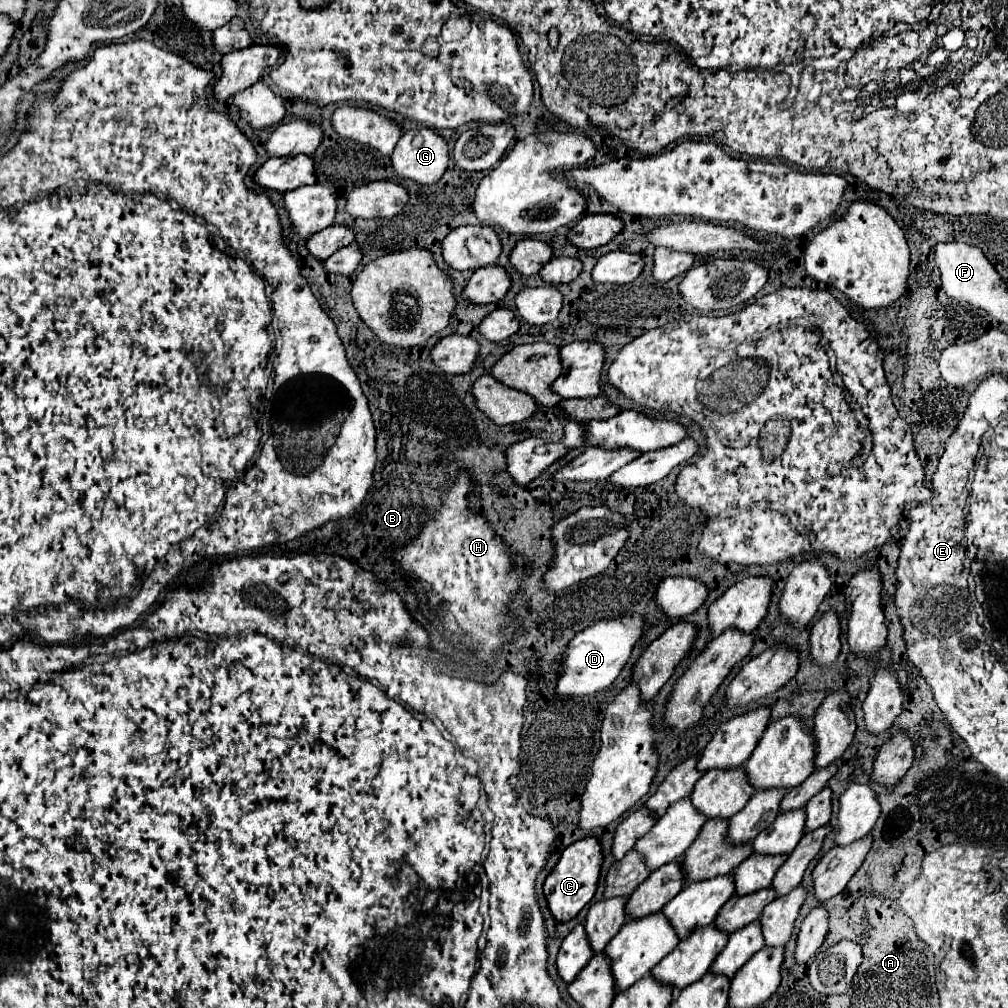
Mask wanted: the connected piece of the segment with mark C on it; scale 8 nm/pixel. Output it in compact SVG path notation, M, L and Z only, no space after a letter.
M583 837L561 853L557 867L551 871L543 887L549 909L557 921L573 919L593 899L597 891L601 865L603 865L603 853L601 853L601 843L597 837Z

